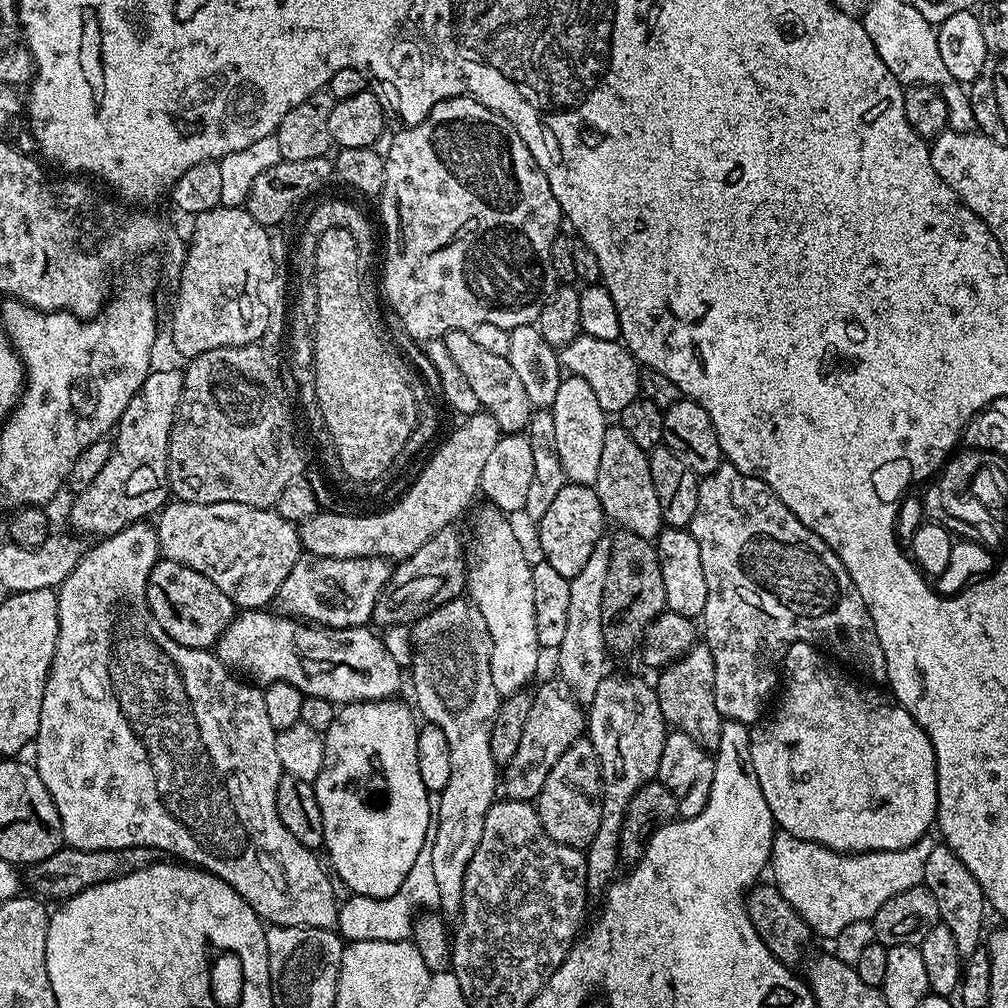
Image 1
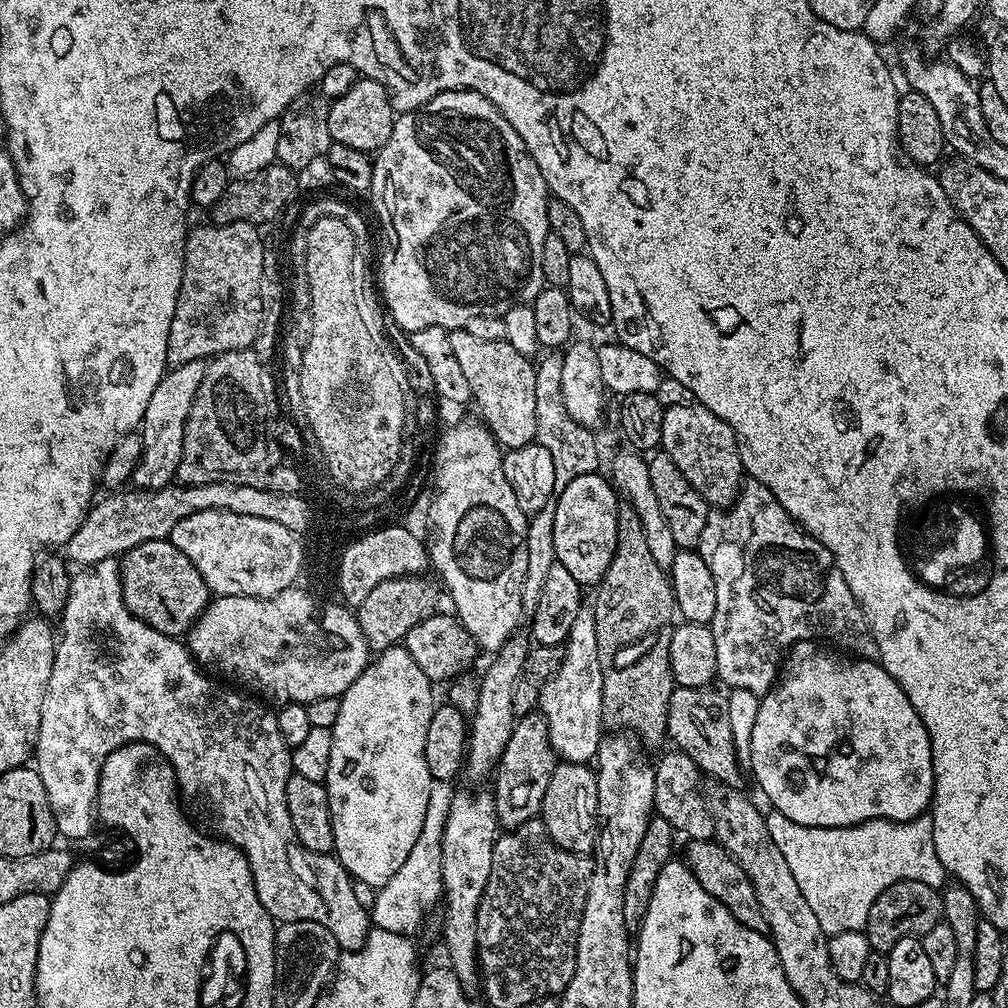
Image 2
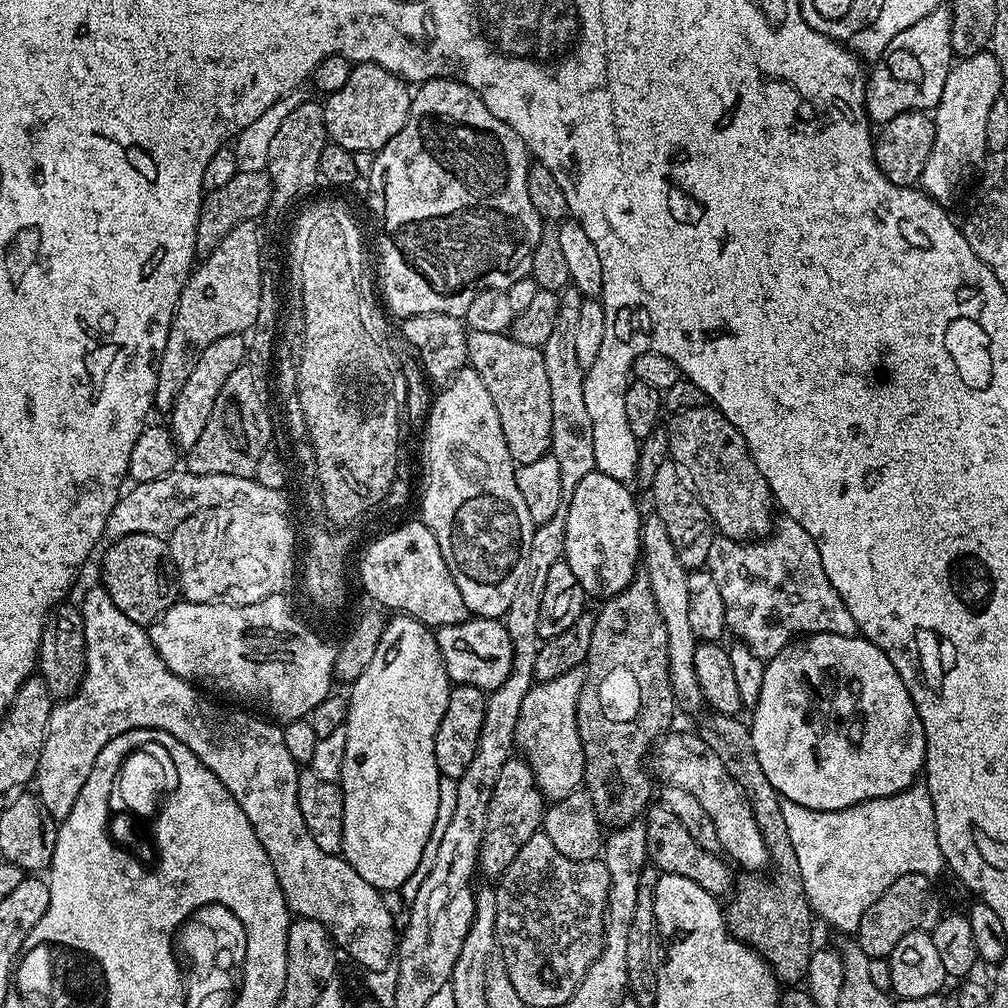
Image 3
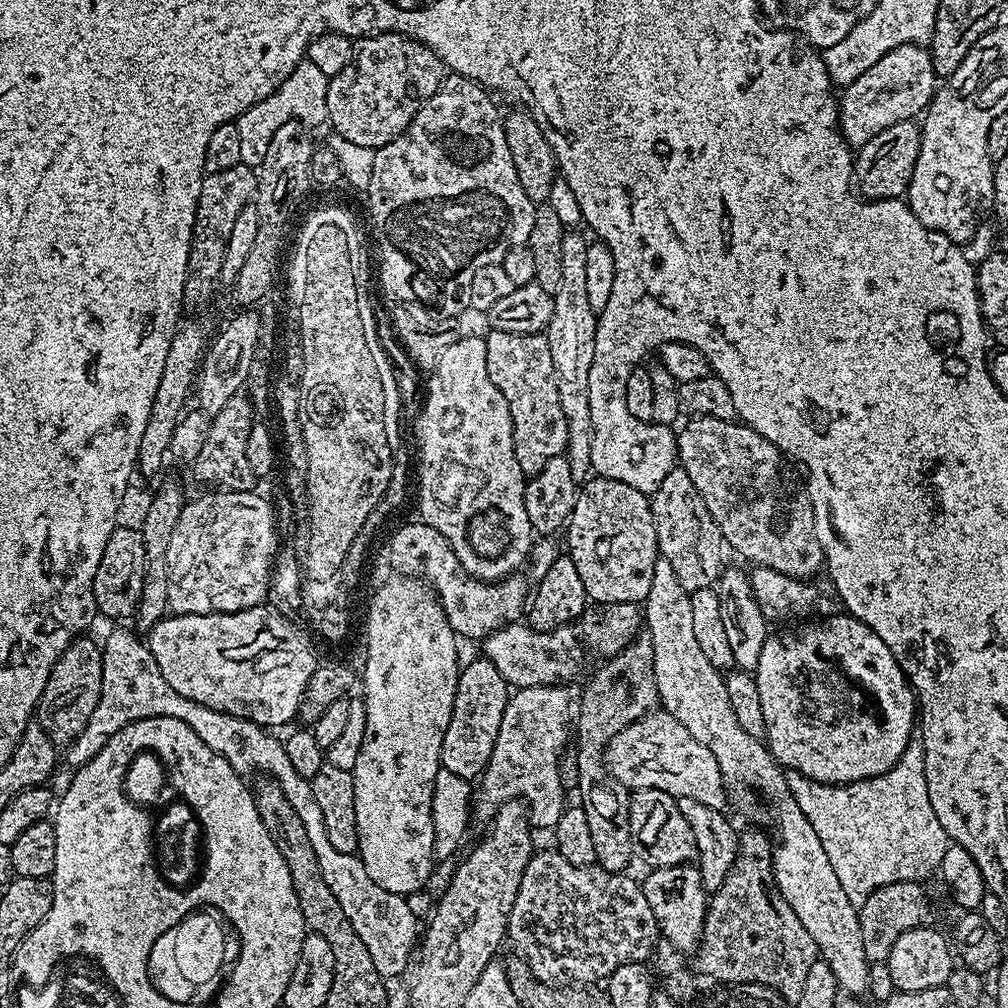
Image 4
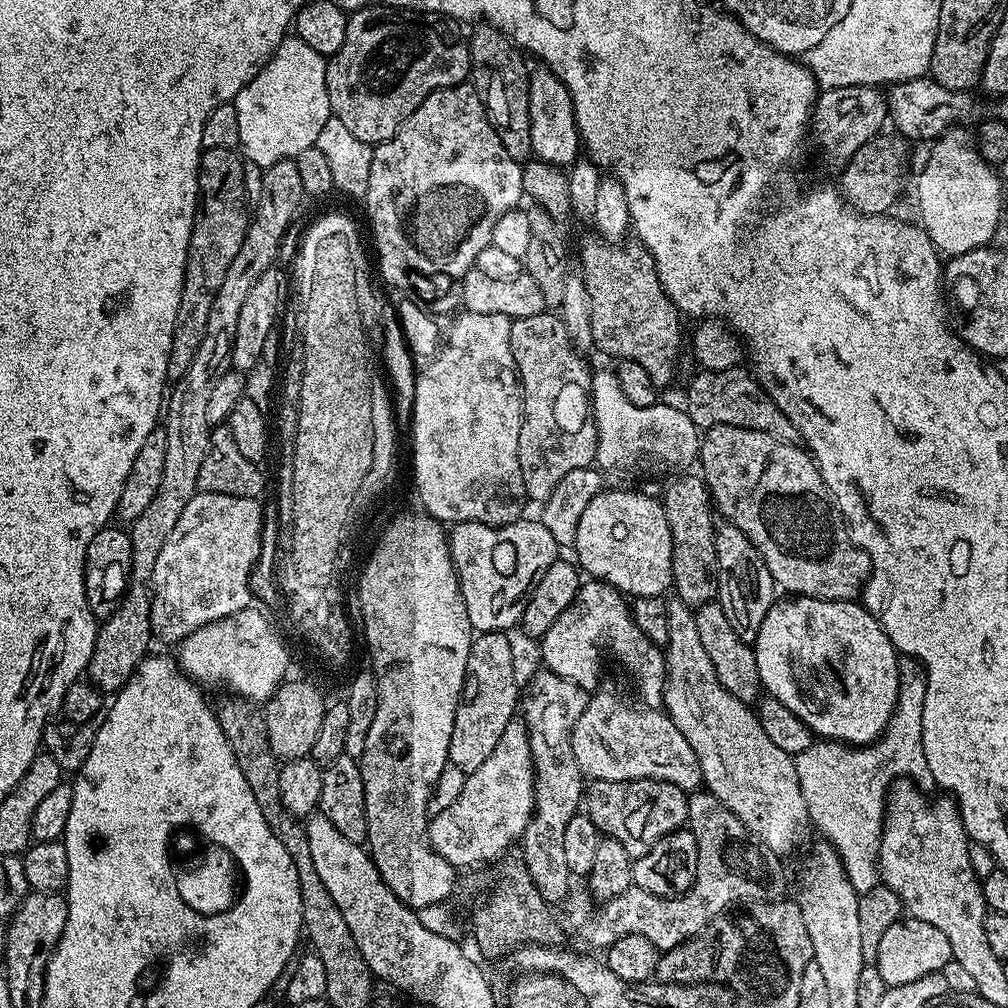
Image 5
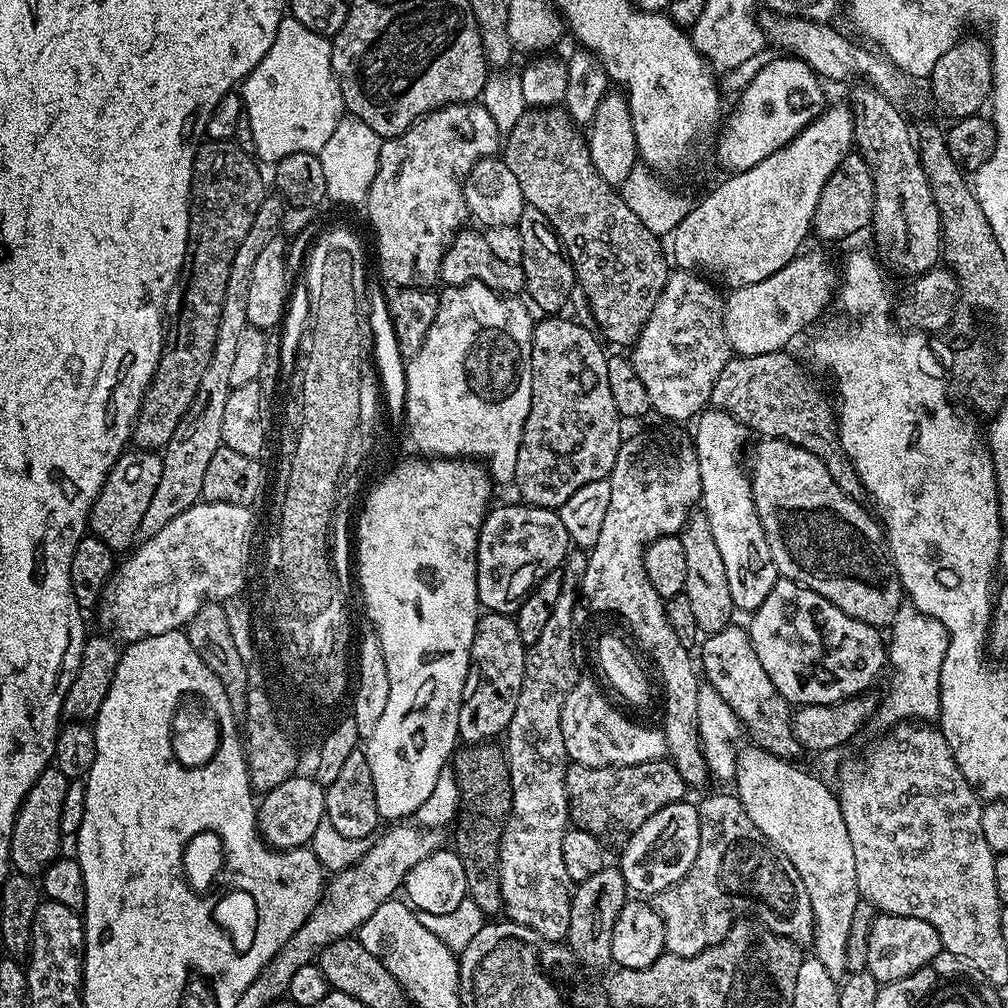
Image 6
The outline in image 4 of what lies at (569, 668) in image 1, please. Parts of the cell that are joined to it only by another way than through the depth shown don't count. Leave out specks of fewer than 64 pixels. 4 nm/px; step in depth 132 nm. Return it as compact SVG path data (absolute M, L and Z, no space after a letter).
M547 684L518 688L509 695L506 710L502 710L502 726L498 726L498 742L494 742L490 762L478 777L478 787L474 792L475 819L477 816L484 822L491 821L496 811L506 802L521 799L528 806L528 819L533 829L555 829L558 818L562 818L566 807L566 785L562 771L562 751L560 752L560 747L570 740L570 708L568 712L566 689L559 684Z

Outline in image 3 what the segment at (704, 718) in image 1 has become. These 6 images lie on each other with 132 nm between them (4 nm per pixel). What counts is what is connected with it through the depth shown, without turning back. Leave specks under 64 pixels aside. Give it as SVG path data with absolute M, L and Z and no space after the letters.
M708 714L698 728L702 742L706 742L706 746L710 746L714 754L718 754L722 766L730 770L730 778L738 782L745 798L748 799L762 838L766 842L771 872L773 871L769 884L760 874L744 874L741 880L739 877L735 881L734 891L727 901L729 904L726 904L728 930L735 939L753 948L772 967L777 981L796 986L805 979L814 951L814 913L808 907L808 899L798 870L798 858L794 858L794 846L790 843L790 834L786 830L785 820L782 819L782 798L774 790L774 786L770 786L770 778L766 778L763 772L758 762L758 754L754 754L751 727L742 721L743 719L735 716Z

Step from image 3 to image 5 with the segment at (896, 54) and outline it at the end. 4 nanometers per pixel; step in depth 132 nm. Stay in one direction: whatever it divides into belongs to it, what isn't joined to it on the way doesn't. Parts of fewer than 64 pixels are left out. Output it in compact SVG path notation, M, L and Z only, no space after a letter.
M859 84L845 88L826 88L817 95L812 109L810 132L813 137L816 135L816 144L821 154L836 170L842 170L859 148L881 135L883 128L880 127L888 119L888 102L879 87Z

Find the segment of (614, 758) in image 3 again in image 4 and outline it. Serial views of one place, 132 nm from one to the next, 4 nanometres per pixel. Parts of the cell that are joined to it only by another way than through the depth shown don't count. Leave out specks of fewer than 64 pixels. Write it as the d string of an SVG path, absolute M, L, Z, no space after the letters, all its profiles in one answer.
M648 635L637 636L635 642L626 646L616 656L607 657L604 664L592 676L592 681L584 688L580 696L580 709L574 712L574 744L576 740L576 783L580 788L579 807L584 809L586 822L590 826L590 834L594 842L594 854L596 864L607 872L624 872L627 864L634 860L632 851L632 839L630 838L630 802L628 801L630 790L618 778L608 773L608 765L604 762L604 749L607 748L610 738L618 734L626 726L630 726L638 718L642 718L647 712L657 707L660 695L658 694L658 682L654 682L654 646Z

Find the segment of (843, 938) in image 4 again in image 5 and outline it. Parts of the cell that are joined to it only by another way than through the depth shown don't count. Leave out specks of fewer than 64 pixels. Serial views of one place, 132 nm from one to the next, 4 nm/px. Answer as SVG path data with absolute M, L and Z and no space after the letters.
M678 598L669 599L667 605L668 639L663 649L666 679L662 697L666 715L672 719L674 726L678 726L678 730L682 730L694 754L698 754L703 787L714 798L718 798L722 806L730 809L769 853L777 857L784 856L803 842L804 831L810 828L808 807L802 798L802 786L798 786L795 759L788 756L782 746L774 746L766 730L762 730L755 711L734 698L734 694L730 694L730 690L718 682L718 674L714 674L714 662L710 662L710 654L706 654L702 638L698 638L695 611Z

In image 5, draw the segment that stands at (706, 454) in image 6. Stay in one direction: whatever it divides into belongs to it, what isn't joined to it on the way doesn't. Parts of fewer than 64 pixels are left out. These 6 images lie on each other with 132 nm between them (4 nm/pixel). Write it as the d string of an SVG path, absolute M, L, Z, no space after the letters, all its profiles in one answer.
M727 522L716 525L716 570L718 573L718 603L726 610L726 618L730 618L730 626L734 626L734 634L738 638L755 641L758 630L774 603L774 585L770 570L766 570L760 552L752 546L750 538L738 530L738 526Z

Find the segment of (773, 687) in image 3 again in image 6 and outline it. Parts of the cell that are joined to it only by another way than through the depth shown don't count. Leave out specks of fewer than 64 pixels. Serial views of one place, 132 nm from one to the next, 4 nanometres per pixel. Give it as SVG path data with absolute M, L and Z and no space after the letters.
M777 579L770 594L766 594L766 602L751 613L750 620L752 624L749 623L747 629L754 654L758 654L762 670L770 674L770 682L774 682L776 689L793 706L836 704L839 700L867 693L871 689L868 687L879 678L880 671L886 668L886 640L881 629L858 622L858 618L850 618L850 614L838 610L838 606L822 598L822 594L792 580Z

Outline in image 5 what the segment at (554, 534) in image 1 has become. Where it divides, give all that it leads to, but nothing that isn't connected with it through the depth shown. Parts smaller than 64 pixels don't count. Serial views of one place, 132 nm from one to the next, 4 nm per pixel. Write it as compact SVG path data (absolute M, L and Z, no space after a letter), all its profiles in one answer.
M610 488L600 491L590 501L590 506L586 506L586 511L582 514L582 522L578 522L575 559L591 579L612 585L623 592L625 597L664 596L672 588L674 542L670 538L670 522L666 522L663 503L644 492L623 492L620 488Z

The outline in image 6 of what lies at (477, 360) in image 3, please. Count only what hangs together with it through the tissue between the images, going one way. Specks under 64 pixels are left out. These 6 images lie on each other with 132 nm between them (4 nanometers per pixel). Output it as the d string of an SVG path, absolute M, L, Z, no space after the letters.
M560 314L549 315L532 329L532 401L522 434L522 446L518 450L514 481L514 487L520 491L519 499L523 503L533 504L535 508L553 510L558 510L566 502L566 498L571 498L577 490L582 490L586 482L609 479L622 443L622 417L614 406L610 382L606 379L609 353L604 352L605 345L587 323L575 324L572 320L563 320L564 318Z

